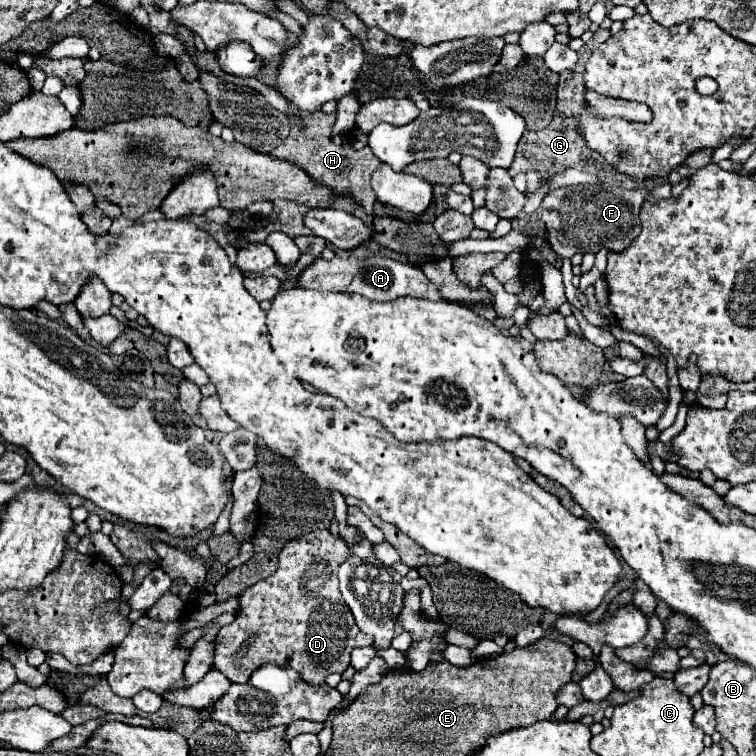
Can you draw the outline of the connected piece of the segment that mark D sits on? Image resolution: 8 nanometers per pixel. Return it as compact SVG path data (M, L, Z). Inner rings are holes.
M316 530L306 534L300 540L288 542L280 552L280 564L274 576L256 582L240 596L240 608L236 612L236 620L228 626L222 626L222 630L216 636L216 656L214 656L214 668L220 670L228 680L236 684L244 684L252 672L264 664L278 664L286 668L294 668L302 674L306 682L322 684L326 676L334 672L344 672L350 666L350 652L356 646L372 646L372 640L362 634L354 622L354 616L350 608L344 604L342 594L338 590L338 568L342 562L346 562L352 556L350 546L342 536L334 536L330 530ZM258 632L254 642L248 646L248 654L242 660L234 660L234 654L240 650L242 642L252 634Z

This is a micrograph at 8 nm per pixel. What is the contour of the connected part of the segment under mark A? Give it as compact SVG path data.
M334 256L332 260L316 258L302 274L298 276L296 284L300 288L312 288L312 290L334 290L334 292L356 292L364 298L388 302L396 300L400 296L412 296L412 298L428 298L428 300L440 300L440 292L430 284L430 280L424 276L420 266L410 266L396 262L392 258L372 256L372 258L356 258L356 256Z

